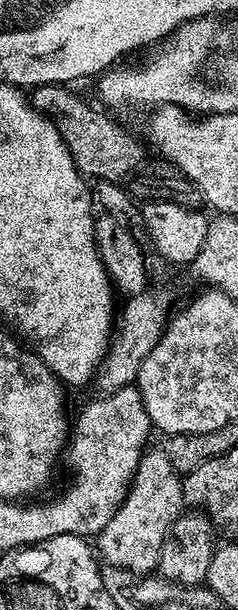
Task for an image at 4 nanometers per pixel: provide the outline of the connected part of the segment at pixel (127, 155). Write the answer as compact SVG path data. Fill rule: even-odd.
M38 84L31 89L30 99L43 116L54 122L58 134L62 134L62 142L66 142L81 176L124 182L139 173L146 160L143 146L118 121L111 120L107 111L91 108L70 89L58 84Z

